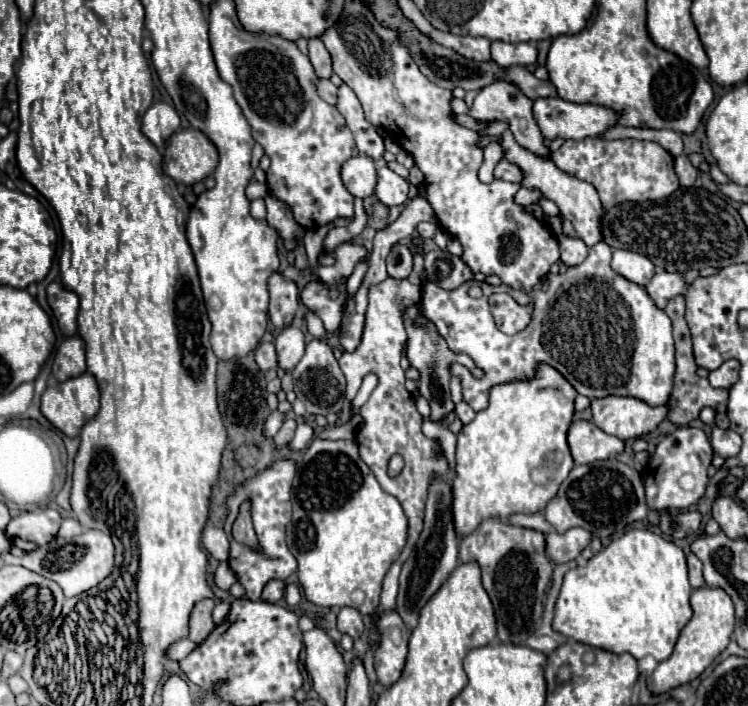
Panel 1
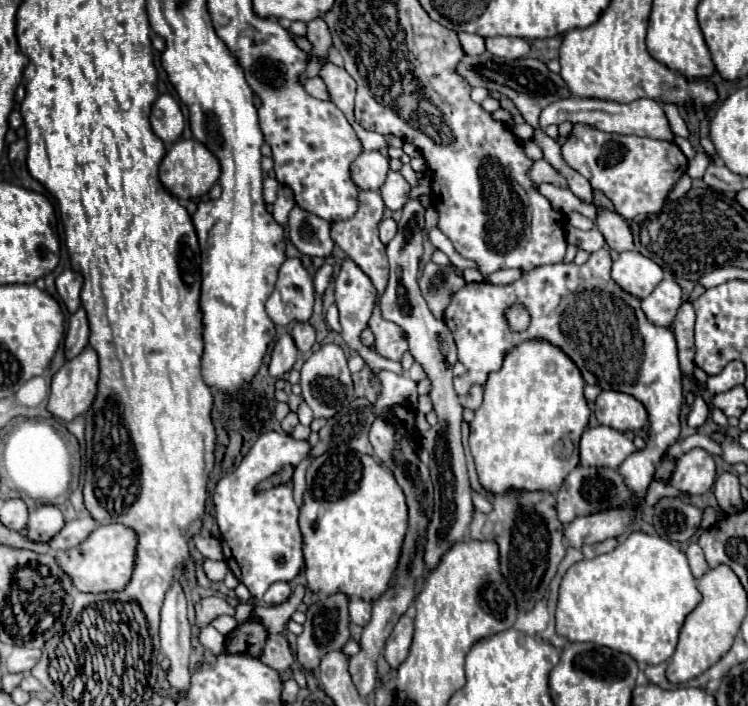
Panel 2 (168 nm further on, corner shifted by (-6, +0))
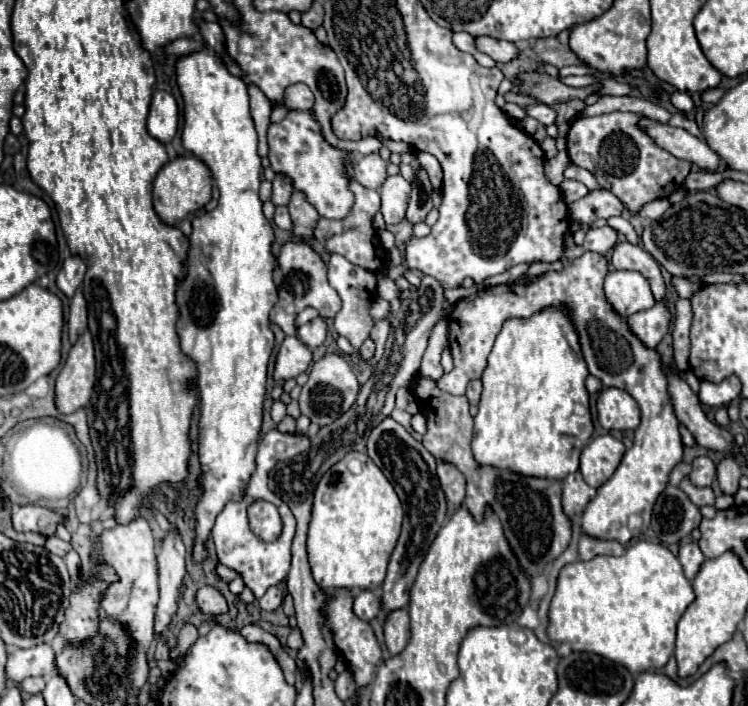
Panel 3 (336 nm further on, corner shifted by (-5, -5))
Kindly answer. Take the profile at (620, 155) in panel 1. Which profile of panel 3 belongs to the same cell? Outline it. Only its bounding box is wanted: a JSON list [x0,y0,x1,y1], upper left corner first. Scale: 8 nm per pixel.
[567,113,691,215]

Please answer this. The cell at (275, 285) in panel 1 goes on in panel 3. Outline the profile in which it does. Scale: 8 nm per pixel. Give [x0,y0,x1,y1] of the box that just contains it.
[271,241,341,335]

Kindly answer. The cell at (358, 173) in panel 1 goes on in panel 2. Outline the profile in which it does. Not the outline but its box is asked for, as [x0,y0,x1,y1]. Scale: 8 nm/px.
[352,152,388,190]

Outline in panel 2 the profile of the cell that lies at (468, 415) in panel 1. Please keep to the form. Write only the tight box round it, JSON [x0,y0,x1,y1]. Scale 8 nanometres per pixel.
[464,384,482,410]

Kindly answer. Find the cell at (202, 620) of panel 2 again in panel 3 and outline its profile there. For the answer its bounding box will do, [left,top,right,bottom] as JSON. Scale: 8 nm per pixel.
[197,587,229,617]

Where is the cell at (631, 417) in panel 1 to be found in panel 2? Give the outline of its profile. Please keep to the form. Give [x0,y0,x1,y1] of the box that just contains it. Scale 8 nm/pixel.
[596,390,648,430]

